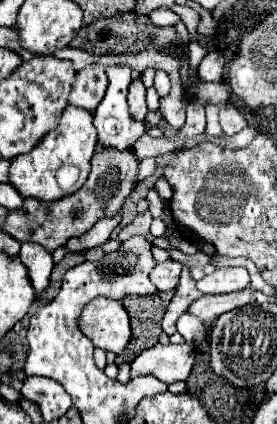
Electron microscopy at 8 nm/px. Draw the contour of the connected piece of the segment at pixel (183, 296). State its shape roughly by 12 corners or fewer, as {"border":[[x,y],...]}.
{"border":[[183,266],[181,282],[161,322],[163,332],[175,334],[177,318],[203,294]]}

